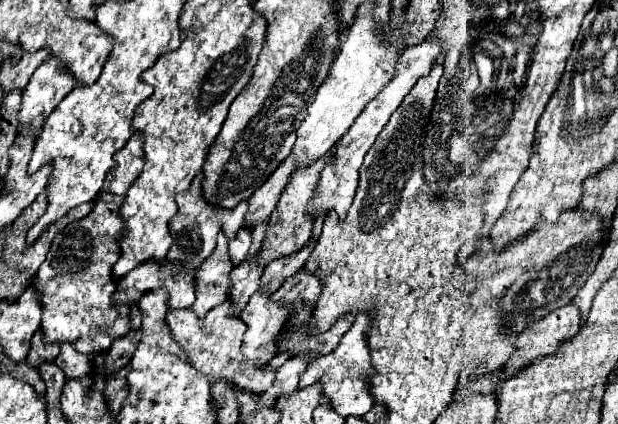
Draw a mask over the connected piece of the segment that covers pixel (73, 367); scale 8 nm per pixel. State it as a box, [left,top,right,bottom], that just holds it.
[54,344,90,378]

